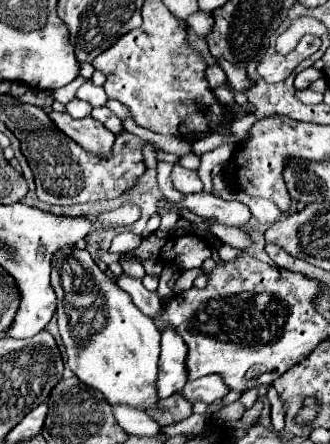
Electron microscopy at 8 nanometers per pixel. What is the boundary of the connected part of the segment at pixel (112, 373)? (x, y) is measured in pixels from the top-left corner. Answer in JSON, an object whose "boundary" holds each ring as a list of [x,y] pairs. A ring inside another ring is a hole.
{"boundary":[[[61,249],[53,257],[51,285],[57,295],[59,333],[67,347],[69,367],[85,385],[101,391],[111,405],[129,405],[141,411],[155,411],[159,375],[159,339],[155,323],[135,309],[131,297],[123,293],[81,249]],[[69,299],[79,299],[71,303]]]}

